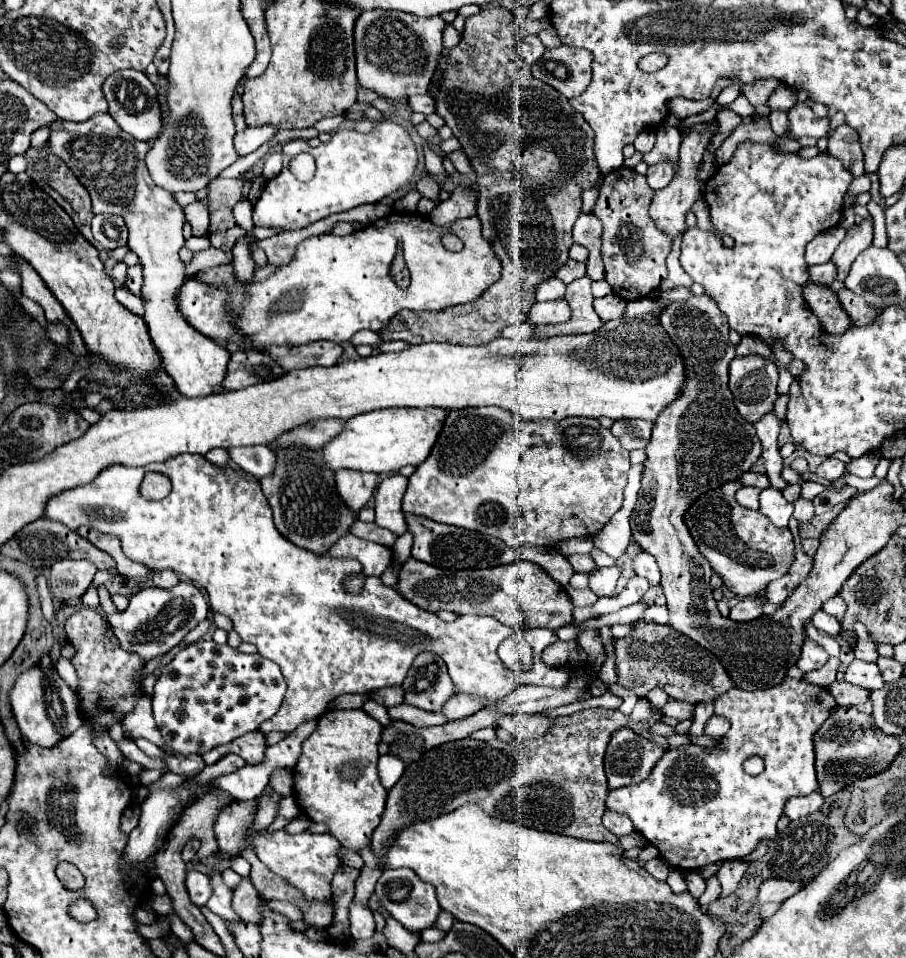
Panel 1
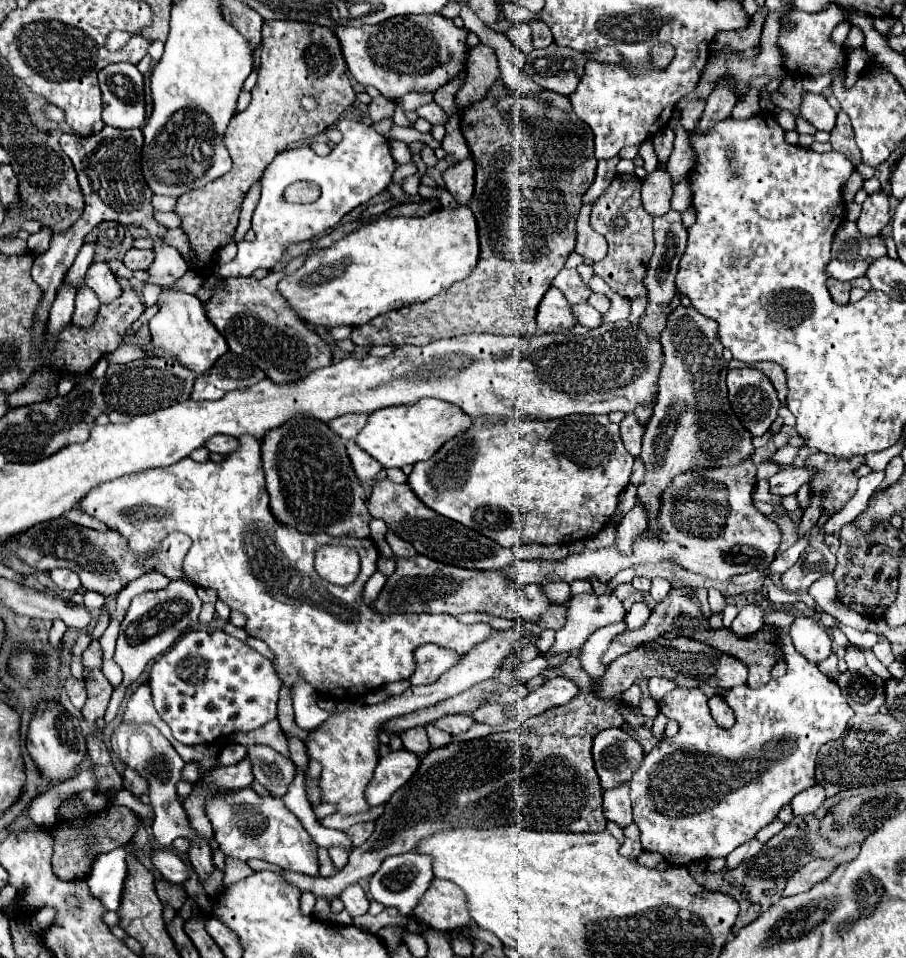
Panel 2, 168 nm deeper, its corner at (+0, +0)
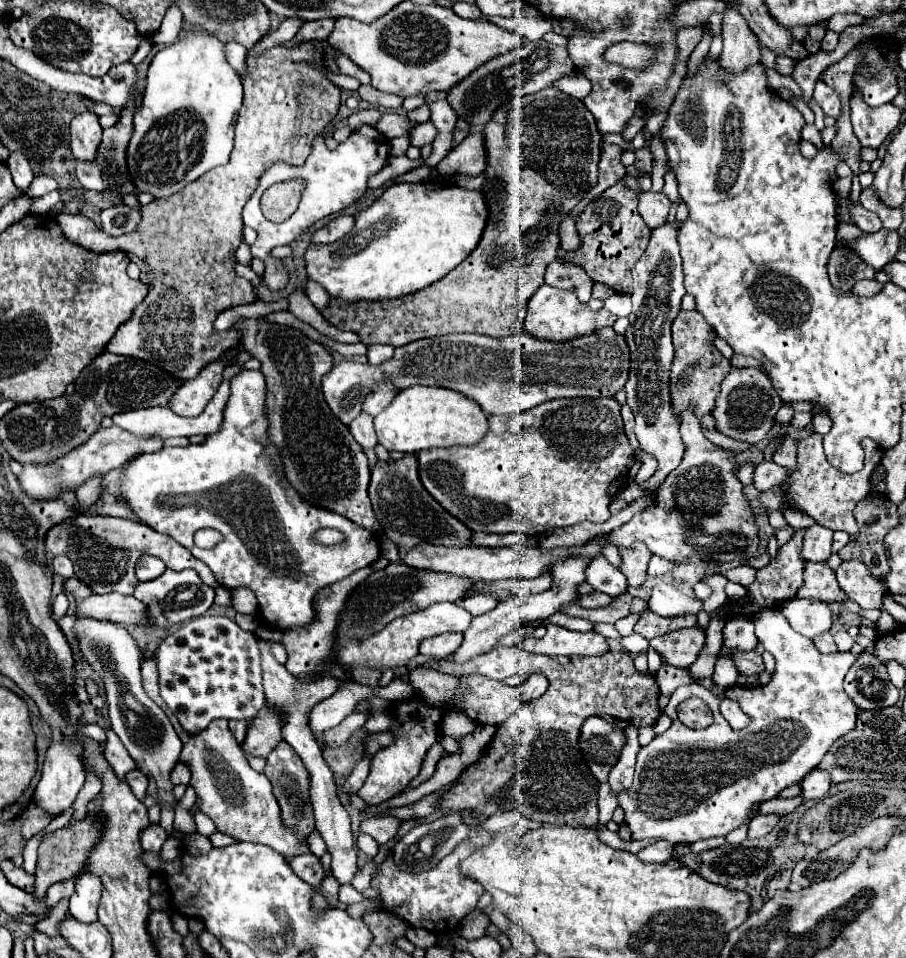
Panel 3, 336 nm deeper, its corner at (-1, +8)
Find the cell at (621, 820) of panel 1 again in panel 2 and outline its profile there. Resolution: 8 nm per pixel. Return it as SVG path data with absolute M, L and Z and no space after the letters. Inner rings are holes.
M623 782L623 784L603 792L603 814L605 814L605 818L619 824L621 828L633 822L629 792L631 792L629 782Z

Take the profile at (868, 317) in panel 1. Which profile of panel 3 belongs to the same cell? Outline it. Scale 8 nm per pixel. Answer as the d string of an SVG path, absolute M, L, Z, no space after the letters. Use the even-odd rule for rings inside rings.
M860 280L860 282L856 282L856 286L852 288L852 294L871 297L874 296L880 288L882 288L882 284L876 282L876 280Z

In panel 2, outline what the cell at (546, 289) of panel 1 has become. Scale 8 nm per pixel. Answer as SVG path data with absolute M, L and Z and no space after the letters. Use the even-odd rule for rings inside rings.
M551 288L545 296L543 302L537 308L537 332L539 334L553 334L559 330L569 330L577 324L577 316L571 310L571 304L563 294L555 288Z

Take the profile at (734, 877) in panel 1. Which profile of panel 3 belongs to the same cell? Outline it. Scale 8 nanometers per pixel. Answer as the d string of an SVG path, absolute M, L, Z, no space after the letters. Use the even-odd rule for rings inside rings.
M758 814L756 818L752 818L752 822L748 824L748 838L762 838L766 834L772 832L772 828L778 824L778 816L762 816Z

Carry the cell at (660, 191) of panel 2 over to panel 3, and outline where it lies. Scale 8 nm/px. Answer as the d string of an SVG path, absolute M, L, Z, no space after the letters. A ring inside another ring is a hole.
M642 192L638 198L640 198L638 212L650 228L656 228L666 222L672 204L668 202L668 196L664 192Z

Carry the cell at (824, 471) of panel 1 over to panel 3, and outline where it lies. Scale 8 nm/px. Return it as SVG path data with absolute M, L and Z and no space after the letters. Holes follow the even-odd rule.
M762 462L754 470L754 486L764 492L774 486L780 486L786 476L788 476L788 470L784 466L778 466L776 462Z

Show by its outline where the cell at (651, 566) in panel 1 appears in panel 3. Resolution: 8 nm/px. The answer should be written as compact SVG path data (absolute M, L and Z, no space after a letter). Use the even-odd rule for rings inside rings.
M660 582L652 588L652 598L650 598L650 610L662 616L672 616L672 614L698 614L702 610L702 602L690 600L682 596L672 584Z

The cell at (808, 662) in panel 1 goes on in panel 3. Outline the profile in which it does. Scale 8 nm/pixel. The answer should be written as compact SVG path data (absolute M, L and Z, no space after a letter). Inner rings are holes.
M794 598L780 606L784 618L788 618L792 630L804 634L806 638L816 638L832 628L832 612L826 602Z

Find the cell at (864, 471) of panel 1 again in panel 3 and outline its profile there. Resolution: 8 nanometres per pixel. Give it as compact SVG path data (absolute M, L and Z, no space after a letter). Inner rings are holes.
M810 526L804 534L802 560L804 562L826 562L832 554L832 530L824 526Z

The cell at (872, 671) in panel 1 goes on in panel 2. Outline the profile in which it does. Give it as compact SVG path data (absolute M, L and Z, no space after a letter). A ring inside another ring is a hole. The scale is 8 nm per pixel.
M849 644L845 648L845 662L847 662L849 670L861 670L865 666L865 654L857 646Z

